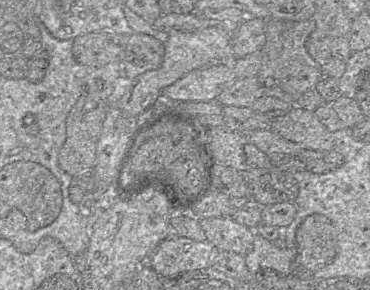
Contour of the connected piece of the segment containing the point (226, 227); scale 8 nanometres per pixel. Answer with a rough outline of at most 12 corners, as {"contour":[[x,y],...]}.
{"contour":[[231,216],[199,219],[215,248],[245,256],[255,231]]}

